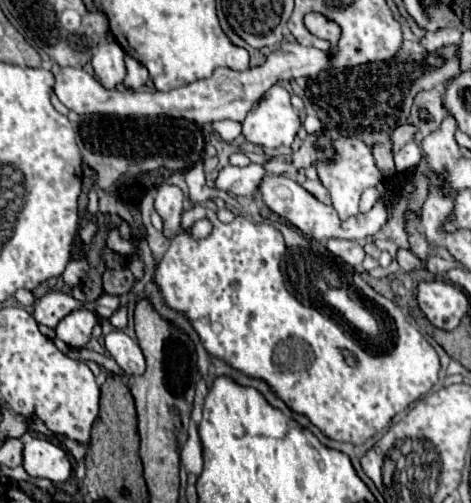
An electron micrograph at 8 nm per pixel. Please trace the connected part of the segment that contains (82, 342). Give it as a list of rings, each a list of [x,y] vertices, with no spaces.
[[[74,310],[58,326],[56,336],[70,348],[84,348],[90,342],[90,332],[96,324],[96,316],[88,310]]]

